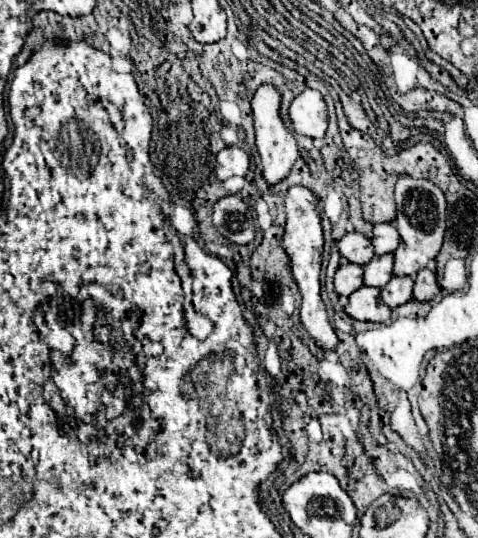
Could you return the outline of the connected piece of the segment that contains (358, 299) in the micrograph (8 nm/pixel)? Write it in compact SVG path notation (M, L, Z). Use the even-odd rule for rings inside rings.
M363 285L357 289L345 307L345 311L359 321L373 321L373 323L383 323L389 319L391 309L381 301L381 291L377 287L367 287Z

